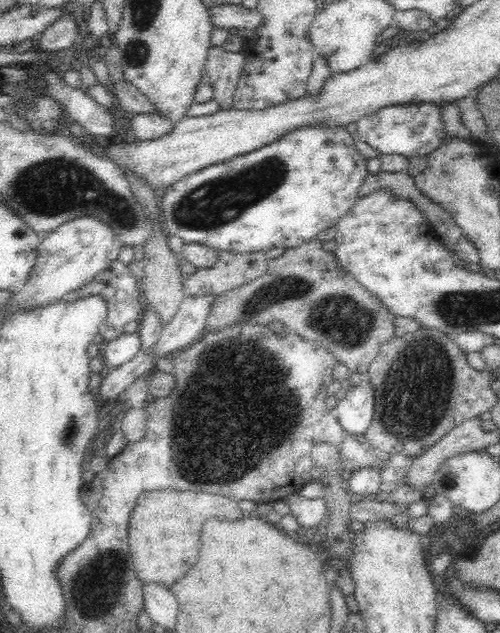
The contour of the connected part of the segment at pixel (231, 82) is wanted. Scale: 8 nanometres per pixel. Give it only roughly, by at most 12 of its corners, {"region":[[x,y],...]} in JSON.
{"region":[[211,47],[205,62],[221,110],[231,110],[245,61],[240,51]]}

